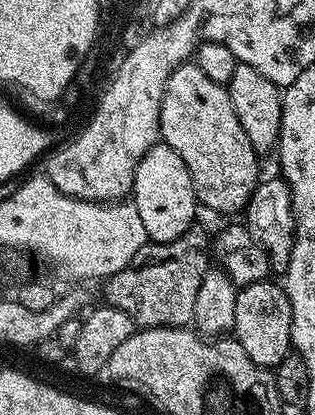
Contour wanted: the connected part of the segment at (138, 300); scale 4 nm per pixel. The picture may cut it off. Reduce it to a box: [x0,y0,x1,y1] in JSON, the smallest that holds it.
[105,226,210,327]

